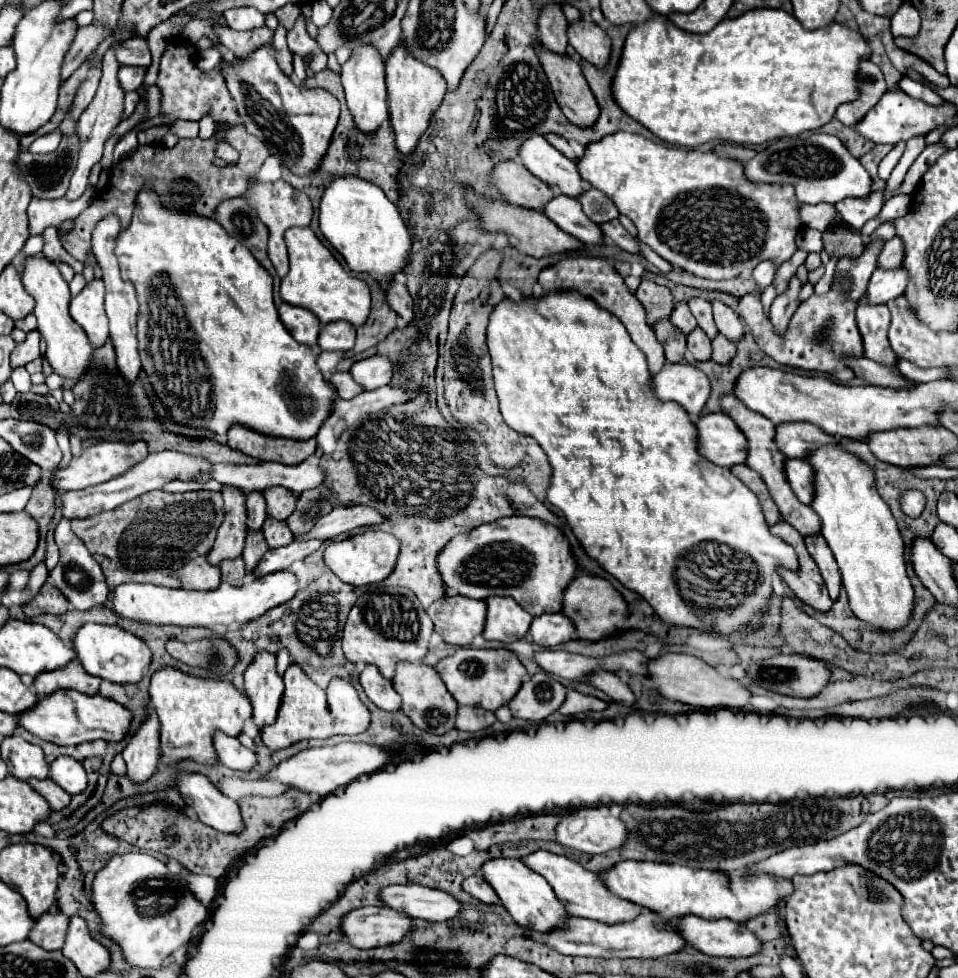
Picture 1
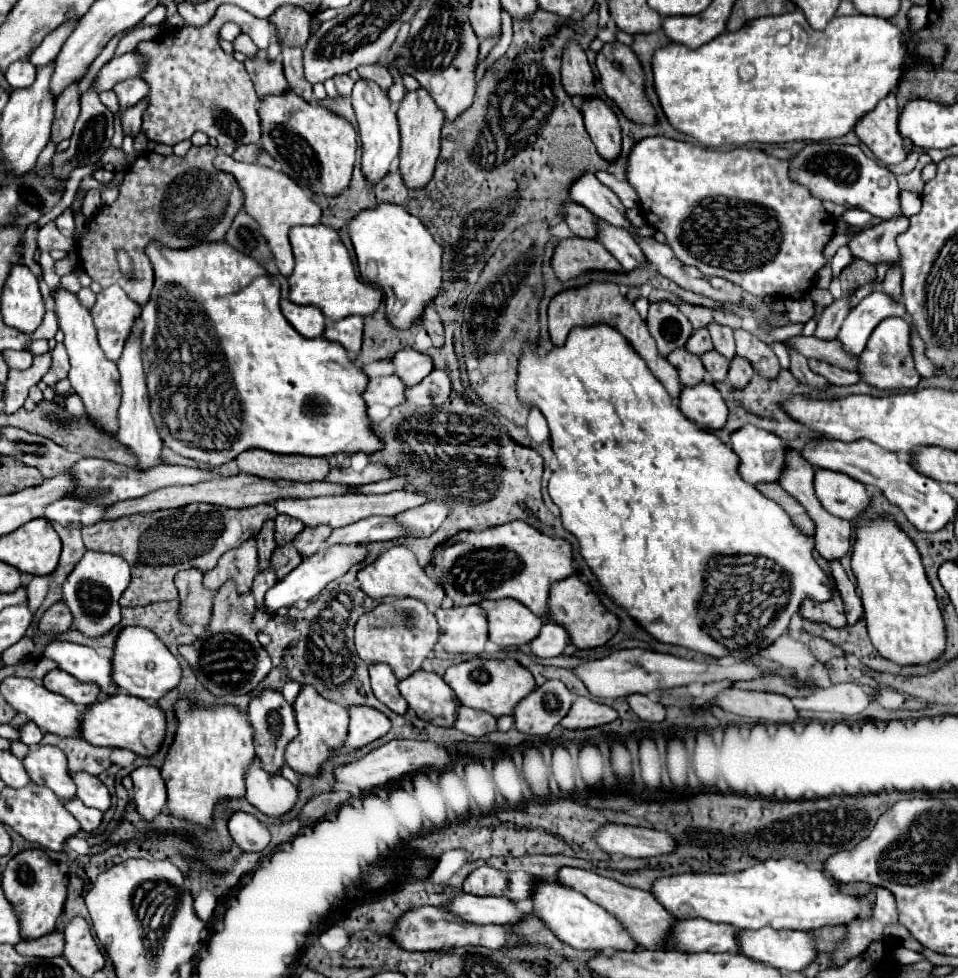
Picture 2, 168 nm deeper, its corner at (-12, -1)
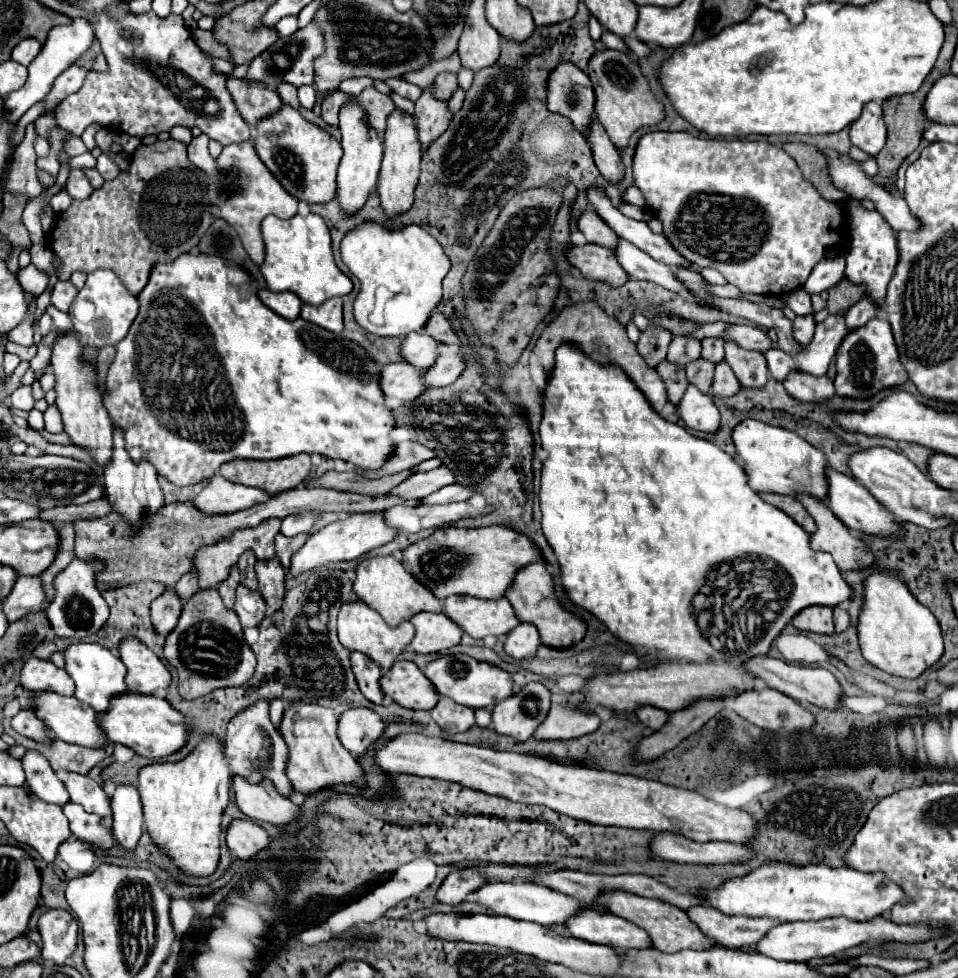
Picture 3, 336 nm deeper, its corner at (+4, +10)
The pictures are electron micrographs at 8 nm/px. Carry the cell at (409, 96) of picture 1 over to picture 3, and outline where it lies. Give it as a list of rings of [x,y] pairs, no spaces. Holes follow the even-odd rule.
[[[394,110],[388,116],[388,124],[384,132],[384,160],[382,160],[382,168],[378,176],[378,186],[376,186],[380,200],[382,200],[382,208],[388,216],[406,212],[410,208],[414,188],[420,176],[420,158],[422,158],[422,144],[418,140],[416,118],[410,116],[408,112]]]

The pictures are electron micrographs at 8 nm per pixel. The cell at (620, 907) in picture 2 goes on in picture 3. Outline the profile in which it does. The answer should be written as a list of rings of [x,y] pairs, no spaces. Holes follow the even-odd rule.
[[[612,890],[612,892],[602,892],[600,896],[596,896],[596,902],[604,904],[604,908],[608,908],[612,914],[626,918],[630,922],[634,922],[636,926],[640,926],[642,930],[646,930],[646,934],[650,936],[654,948],[662,950],[662,952],[680,952],[680,950],[704,950],[704,948],[712,948],[716,946],[714,940],[702,936],[702,932],[696,928],[696,924],[692,924],[686,916],[686,912],[674,908],[668,902],[656,900],[656,898],[642,898],[642,896],[634,896],[628,894],[624,890]]]

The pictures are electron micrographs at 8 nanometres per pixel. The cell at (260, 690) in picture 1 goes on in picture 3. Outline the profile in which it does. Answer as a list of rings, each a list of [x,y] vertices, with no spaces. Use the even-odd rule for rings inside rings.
[[[256,700],[248,708],[240,710],[228,724],[226,750],[228,750],[228,758],[232,762],[234,774],[240,774],[250,782],[260,782],[262,778],[268,778],[274,782],[278,792],[288,796],[292,790],[290,780],[284,776],[284,756],[288,748],[284,740],[280,740],[280,734],[268,716],[268,708],[270,708],[268,700]]]

